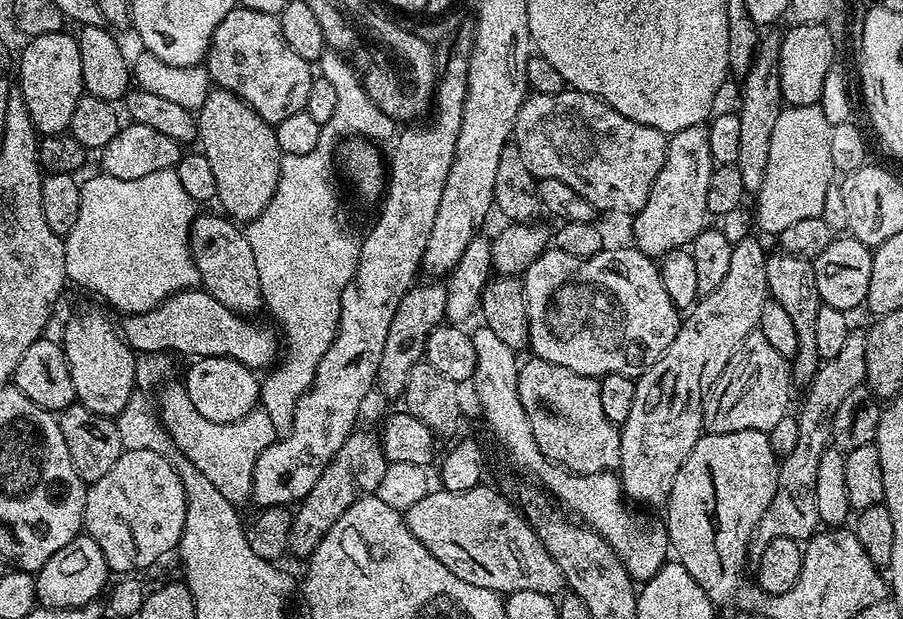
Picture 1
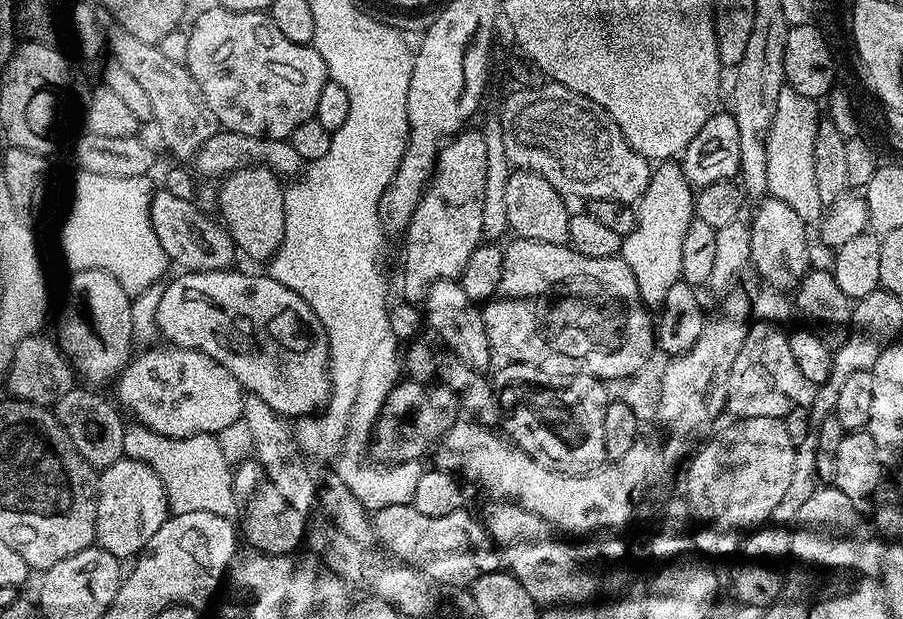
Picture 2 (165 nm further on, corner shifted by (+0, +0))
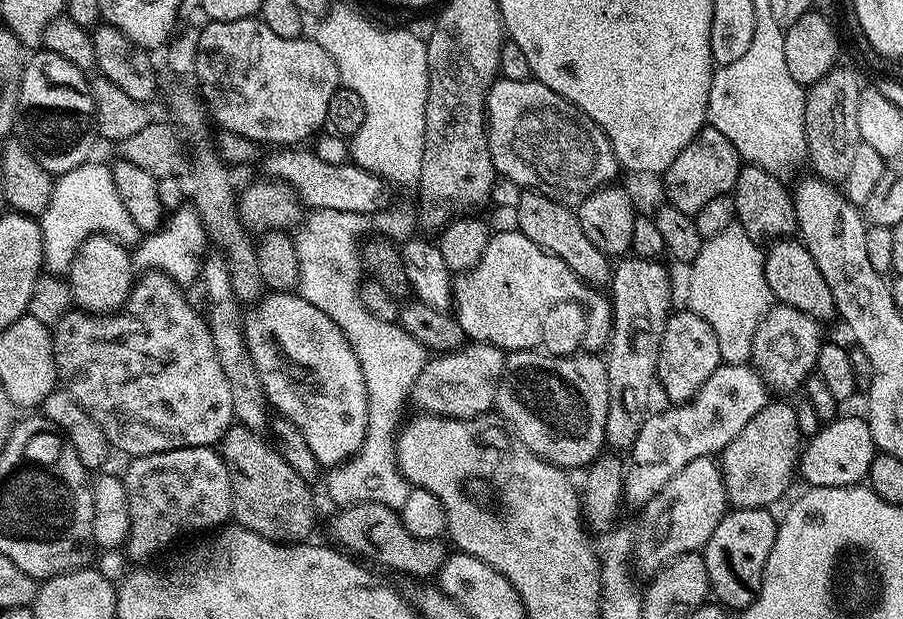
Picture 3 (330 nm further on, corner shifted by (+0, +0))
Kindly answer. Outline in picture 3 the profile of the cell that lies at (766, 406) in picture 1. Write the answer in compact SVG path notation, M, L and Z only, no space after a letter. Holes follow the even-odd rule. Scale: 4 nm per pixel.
M776 302L772 308L762 318L762 322L758 326L758 330L754 334L754 346L752 347L751 365L760 373L764 383L768 385L773 393L776 392L792 392L803 389L805 380L813 375L816 367L816 359L818 358L818 350L822 343L820 337L821 321L815 316L806 314L802 310L794 310L794 306L786 306L785 304Z

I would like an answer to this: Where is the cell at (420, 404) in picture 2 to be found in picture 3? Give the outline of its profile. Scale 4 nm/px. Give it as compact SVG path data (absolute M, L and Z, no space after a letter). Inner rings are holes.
M465 343L457 352L436 354L429 359L426 366L422 366L422 374L414 378L410 393L410 404L424 414L433 416L447 416L449 420L475 420L483 417L483 412L492 412L496 403L496 391L504 373L506 353L503 348L493 344Z

